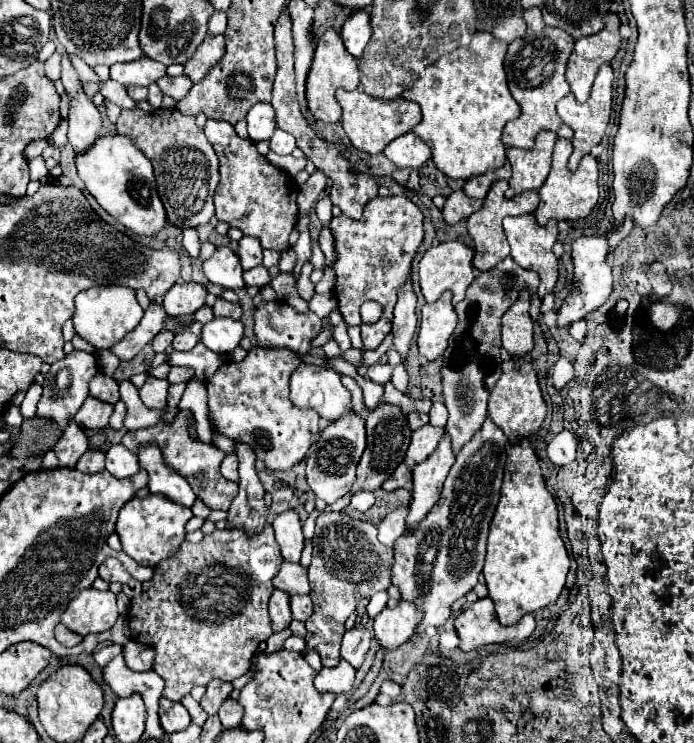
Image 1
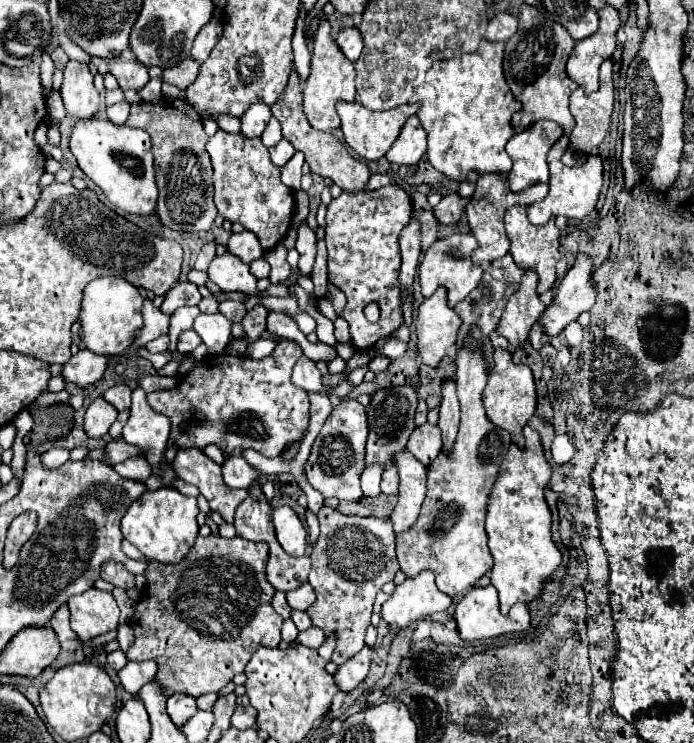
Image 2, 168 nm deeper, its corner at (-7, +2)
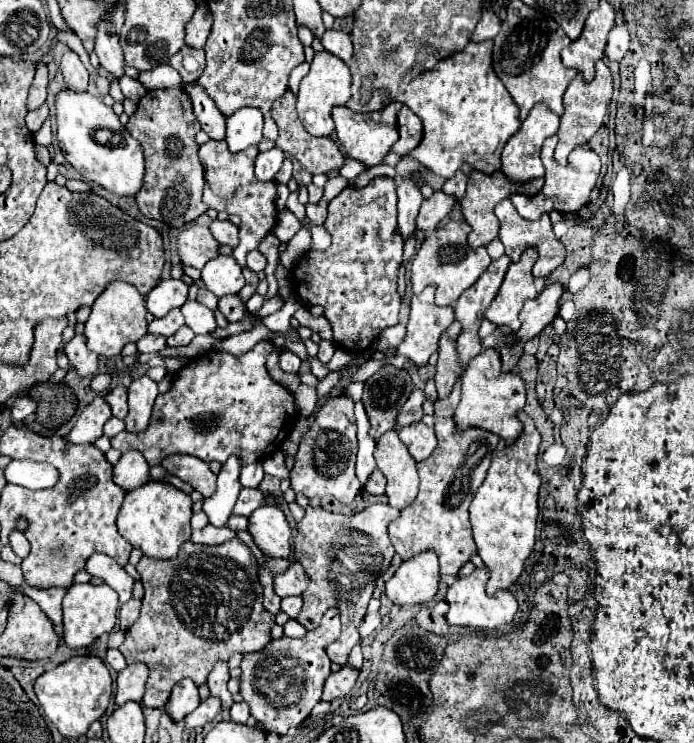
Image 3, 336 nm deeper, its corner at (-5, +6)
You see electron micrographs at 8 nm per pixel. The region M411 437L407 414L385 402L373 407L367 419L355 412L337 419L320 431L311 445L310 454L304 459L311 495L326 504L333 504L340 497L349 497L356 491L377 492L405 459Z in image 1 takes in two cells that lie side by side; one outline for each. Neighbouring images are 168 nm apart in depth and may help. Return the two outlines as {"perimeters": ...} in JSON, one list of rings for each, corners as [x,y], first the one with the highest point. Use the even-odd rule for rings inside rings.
{"perimeters":[[[[385,402],[376,405],[369,411],[364,426],[366,429],[366,447],[357,464],[356,478],[347,497],[360,490],[377,492],[382,483],[393,474],[395,468],[405,459],[412,437],[412,430],[407,422],[407,414],[403,414],[399,407]]],[[[352,412],[320,431],[311,445],[310,454],[304,459],[306,480],[313,497],[322,499],[326,504],[333,504],[351,492],[356,478],[356,467],[366,447],[365,420],[358,413]]]]}

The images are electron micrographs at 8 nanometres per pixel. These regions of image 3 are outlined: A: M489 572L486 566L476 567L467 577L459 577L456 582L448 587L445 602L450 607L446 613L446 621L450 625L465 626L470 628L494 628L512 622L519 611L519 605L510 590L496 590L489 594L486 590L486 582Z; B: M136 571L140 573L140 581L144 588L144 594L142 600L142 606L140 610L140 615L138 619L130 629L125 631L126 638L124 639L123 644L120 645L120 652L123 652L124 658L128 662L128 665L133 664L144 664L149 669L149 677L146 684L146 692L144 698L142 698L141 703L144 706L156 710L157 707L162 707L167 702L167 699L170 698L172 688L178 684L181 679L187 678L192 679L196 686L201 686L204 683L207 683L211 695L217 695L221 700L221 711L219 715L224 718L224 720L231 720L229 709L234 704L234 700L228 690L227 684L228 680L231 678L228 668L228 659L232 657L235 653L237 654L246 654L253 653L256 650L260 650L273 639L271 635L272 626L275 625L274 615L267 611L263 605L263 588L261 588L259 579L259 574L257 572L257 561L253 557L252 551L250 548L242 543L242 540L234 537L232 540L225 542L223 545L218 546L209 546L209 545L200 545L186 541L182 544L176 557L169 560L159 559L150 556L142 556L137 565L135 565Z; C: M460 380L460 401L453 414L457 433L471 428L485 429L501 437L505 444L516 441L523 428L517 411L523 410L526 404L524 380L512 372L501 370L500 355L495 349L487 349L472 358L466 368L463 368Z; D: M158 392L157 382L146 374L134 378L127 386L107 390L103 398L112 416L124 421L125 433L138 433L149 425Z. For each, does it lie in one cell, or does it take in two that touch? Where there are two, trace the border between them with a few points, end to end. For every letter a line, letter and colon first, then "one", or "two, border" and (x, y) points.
A: one
B: two, border (226, 661), (218, 660), (213, 665), (207, 675), (207, 682)
C: one
D: two, border (127, 386), (127, 410), (123, 419)

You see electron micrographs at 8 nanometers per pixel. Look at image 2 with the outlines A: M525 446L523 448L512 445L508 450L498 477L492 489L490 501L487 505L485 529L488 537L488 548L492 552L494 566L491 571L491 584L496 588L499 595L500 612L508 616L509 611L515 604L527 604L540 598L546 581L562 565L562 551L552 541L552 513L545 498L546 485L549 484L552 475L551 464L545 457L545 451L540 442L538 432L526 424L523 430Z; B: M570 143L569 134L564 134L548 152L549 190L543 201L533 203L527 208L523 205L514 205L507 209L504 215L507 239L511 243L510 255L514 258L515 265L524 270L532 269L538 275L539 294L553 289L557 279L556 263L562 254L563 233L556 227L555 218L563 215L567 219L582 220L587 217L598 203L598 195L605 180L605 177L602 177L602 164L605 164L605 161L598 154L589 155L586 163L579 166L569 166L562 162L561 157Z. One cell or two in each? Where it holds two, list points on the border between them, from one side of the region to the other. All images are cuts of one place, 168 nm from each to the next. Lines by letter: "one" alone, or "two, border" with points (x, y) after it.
A: one
B: two, border (527, 208), (527, 217), (536, 225), (544, 224), (551, 217), (554, 218)

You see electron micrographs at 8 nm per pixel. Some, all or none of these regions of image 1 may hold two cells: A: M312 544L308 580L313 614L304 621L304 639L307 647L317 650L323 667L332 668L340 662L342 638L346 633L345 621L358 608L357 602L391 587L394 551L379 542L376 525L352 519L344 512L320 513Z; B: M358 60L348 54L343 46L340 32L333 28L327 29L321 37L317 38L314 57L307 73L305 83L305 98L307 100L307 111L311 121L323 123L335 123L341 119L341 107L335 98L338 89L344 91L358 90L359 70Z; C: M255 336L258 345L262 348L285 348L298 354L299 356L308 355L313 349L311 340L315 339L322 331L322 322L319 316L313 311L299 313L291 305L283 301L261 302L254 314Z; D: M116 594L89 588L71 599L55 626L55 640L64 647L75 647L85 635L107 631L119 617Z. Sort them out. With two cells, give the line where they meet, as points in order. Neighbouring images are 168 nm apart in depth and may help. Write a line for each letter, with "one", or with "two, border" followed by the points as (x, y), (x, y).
A: one
B: one
C: one
D: two, border (60, 623), (62, 622), (70, 630), (83, 637)

